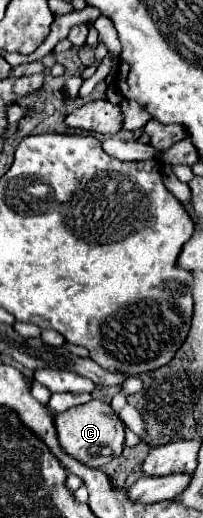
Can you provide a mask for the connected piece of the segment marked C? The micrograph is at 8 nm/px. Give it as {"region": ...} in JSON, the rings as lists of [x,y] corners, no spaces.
{"region":[[[92,400],[86,404],[80,404],[72,410],[66,410],[64,414],[54,416],[54,424],[58,430],[60,446],[80,462],[92,468],[100,468],[108,464],[110,460],[118,458],[124,448],[124,422],[114,414],[112,406],[104,400]]]}

